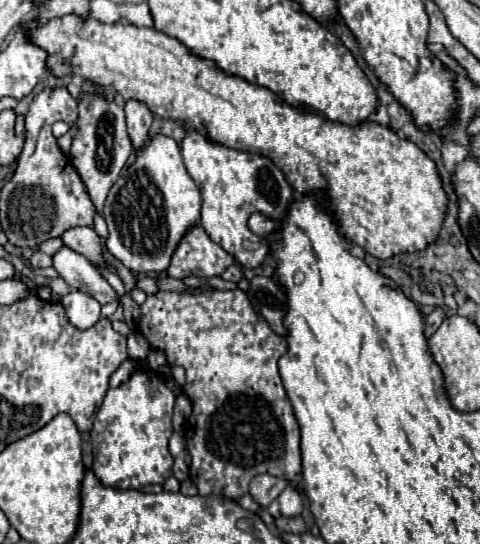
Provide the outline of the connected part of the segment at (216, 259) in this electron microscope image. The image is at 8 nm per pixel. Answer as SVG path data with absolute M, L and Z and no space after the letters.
M194 224L178 242L166 274L172 278L212 278L220 276L234 262L234 256L230 256L220 244L212 242L200 224Z

